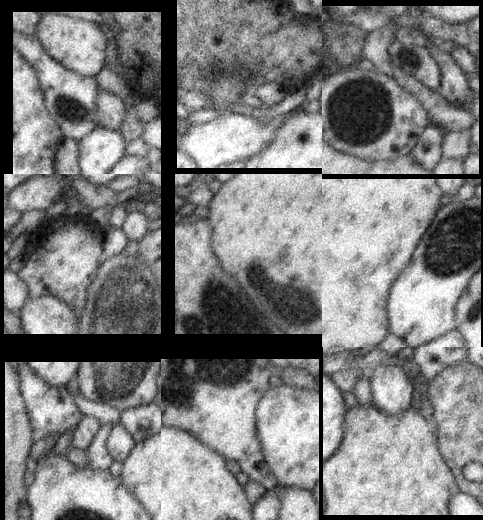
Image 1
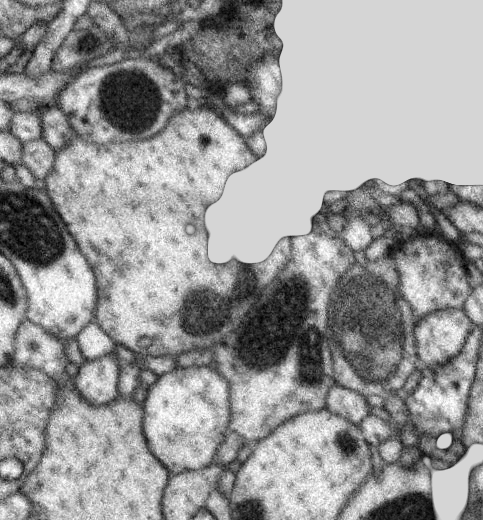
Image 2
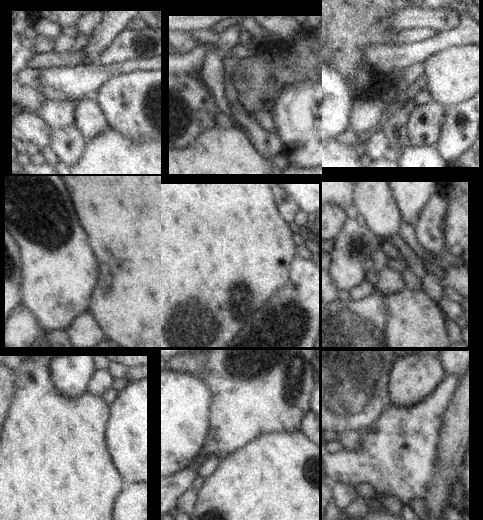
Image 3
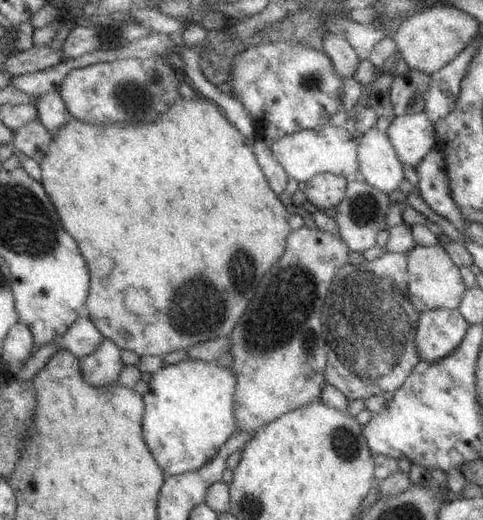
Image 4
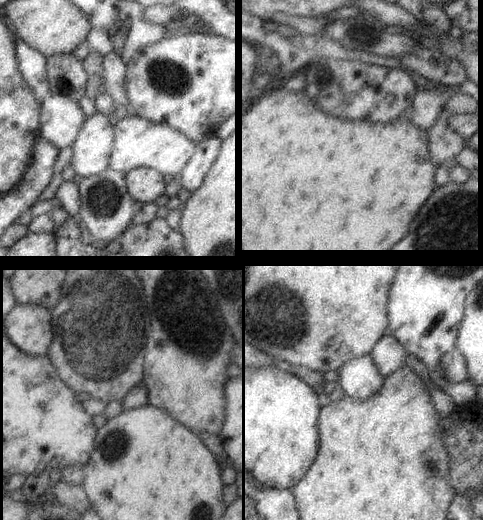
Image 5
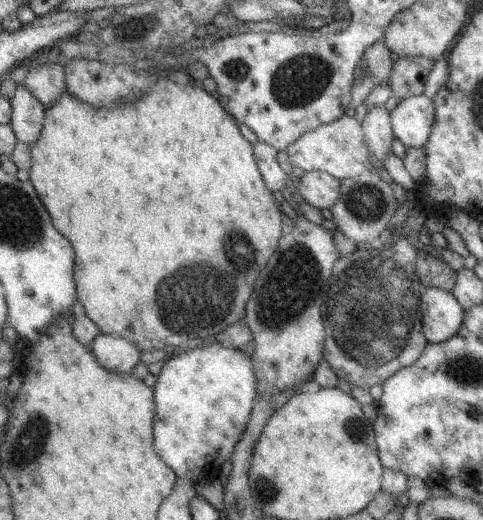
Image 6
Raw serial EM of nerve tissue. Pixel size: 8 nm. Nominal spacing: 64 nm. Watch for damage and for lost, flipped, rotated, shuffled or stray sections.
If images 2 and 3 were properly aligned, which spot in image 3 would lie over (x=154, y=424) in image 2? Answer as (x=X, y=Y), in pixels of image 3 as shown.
(x=116, y=431)

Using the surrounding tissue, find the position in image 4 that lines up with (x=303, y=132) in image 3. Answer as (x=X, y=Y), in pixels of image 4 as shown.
(x=273, y=99)

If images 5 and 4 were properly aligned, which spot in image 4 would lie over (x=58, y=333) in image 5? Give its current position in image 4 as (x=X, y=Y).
(x=411, y=332)

